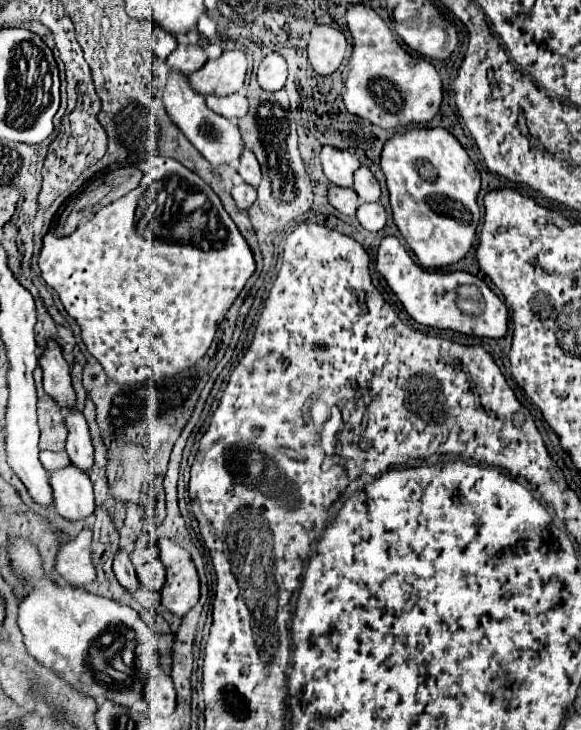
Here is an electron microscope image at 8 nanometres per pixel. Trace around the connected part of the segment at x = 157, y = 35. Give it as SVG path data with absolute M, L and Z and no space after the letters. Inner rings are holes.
M155 25L155 29L153 29L153 51L155 51L155 55L157 55L161 61L165 61L167 55L169 55L175 47L177 47L175 37L169 35L167 31L163 31L159 25Z

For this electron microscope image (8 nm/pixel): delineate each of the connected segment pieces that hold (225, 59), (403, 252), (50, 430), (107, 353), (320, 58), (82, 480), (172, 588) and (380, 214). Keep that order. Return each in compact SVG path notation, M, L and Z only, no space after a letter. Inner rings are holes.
M233 49L233 51L223 51L217 59L209 59L201 69L197 69L193 75L189 75L189 83L201 95L209 95L209 93L231 95L243 87L245 73L247 73L247 53L241 49Z
M393 235L385 237L379 245L375 257L376 269L383 279L387 281L389 289L399 297L405 311L421 325L433 327L433 329L451 329L463 335L473 337L489 337L489 339L501 339L507 333L509 323L509 311L505 303L475 275L453 271L453 273L437 273L437 271L423 271L419 265L415 265L407 253L407 249L401 245L401 241ZM457 299L473 299L471 305L465 305L465 309L457 307Z
M35 369L35 387L37 387L37 415L39 415L39 429L41 429L41 441L39 449L49 449L49 451L63 451L65 441L67 441L67 425L65 425L65 415L57 407L57 403L43 391L41 383L41 369Z
M151 159L151 161L139 163L139 169L143 171L143 179L141 179L139 187L135 187L121 199L113 201L111 205L99 209L99 213L95 213L93 219L89 219L87 223L81 223L75 229L75 233L71 233L67 237L57 237L55 233L49 231L43 239L43 249L39 255L41 277L45 279L45 283L49 287L53 287L59 293L59 299L61 299L65 311L81 325L81 335L83 335L87 351L103 365L109 379L113 379L117 383L125 383L125 385L161 381L161 379L173 377L175 373L179 373L183 369L193 367L207 353L219 323L225 319L229 307L233 305L233 301L237 299L237 295L241 293L241 289L245 287L245 283L249 281L249 277L255 271L255 259L251 255L249 245L237 231L233 219L223 209L219 197L213 193L213 189L209 189L209 185L203 179L199 179L193 171L189 171L175 159ZM185 207L191 207L191 213L183 215Z
M317 25L309 35L309 61L317 75L331 75L337 71L341 61L345 59L347 41L345 35L329 25Z
M75 465L51 473L51 487L57 513L67 521L83 521L95 511L95 497L89 477Z
M161 537L157 541L159 557L167 567L167 581L161 603L177 617L183 617L199 601L199 579L191 555L177 543Z
M361 203L357 209L357 219L367 231L381 231L387 223L387 211L381 203Z

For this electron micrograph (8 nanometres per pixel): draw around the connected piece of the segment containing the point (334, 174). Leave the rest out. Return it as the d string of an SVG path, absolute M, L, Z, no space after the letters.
M329 145L321 149L321 165L327 179L337 187L353 187L353 173L357 167L361 167L359 159L353 153Z

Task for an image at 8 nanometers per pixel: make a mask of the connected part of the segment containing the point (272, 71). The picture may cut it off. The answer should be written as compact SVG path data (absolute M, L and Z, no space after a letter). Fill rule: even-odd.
M269 53L267 57L263 57L259 71L257 71L257 81L261 85L261 89L265 91L279 91L281 89L281 81L287 79L287 63L279 53Z

